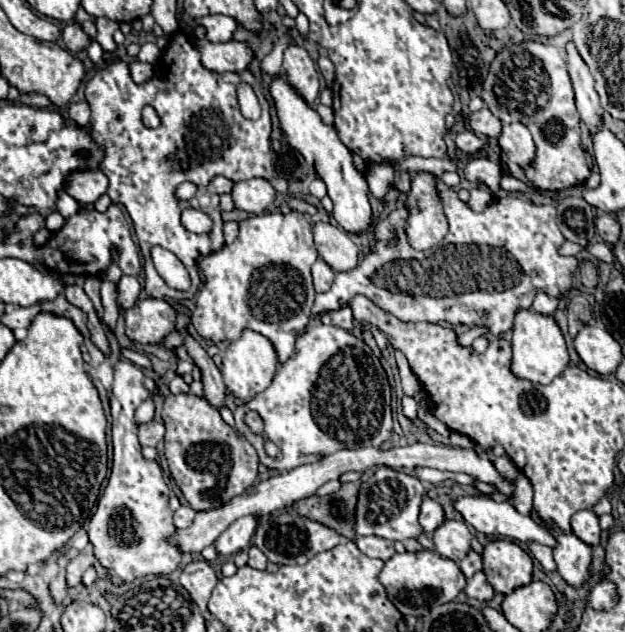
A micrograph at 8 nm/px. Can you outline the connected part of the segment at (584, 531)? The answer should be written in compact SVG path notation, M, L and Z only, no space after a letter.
M584 509L584 511L574 513L570 519L570 525L572 525L572 533L580 541L588 545L600 543L600 523L598 523L598 515L594 515L592 511Z

